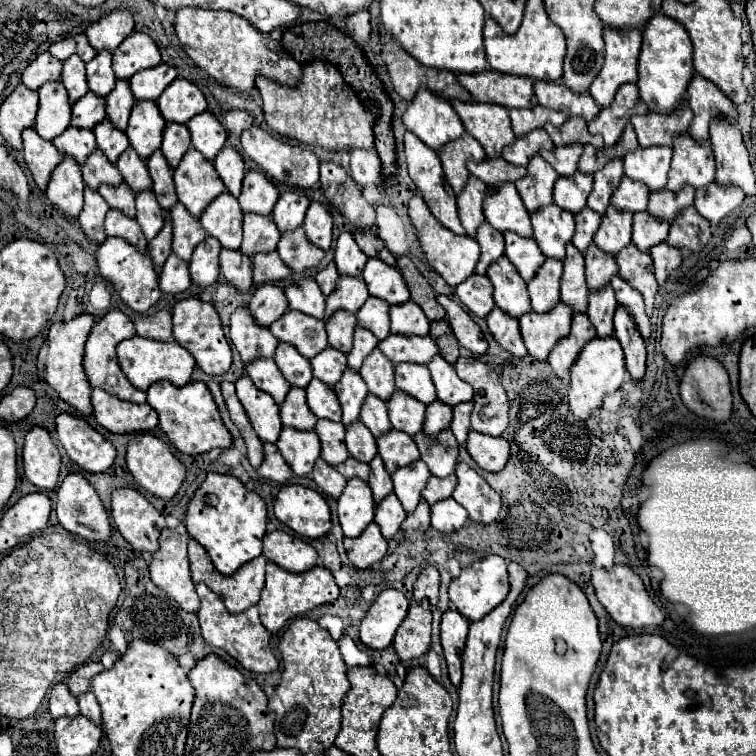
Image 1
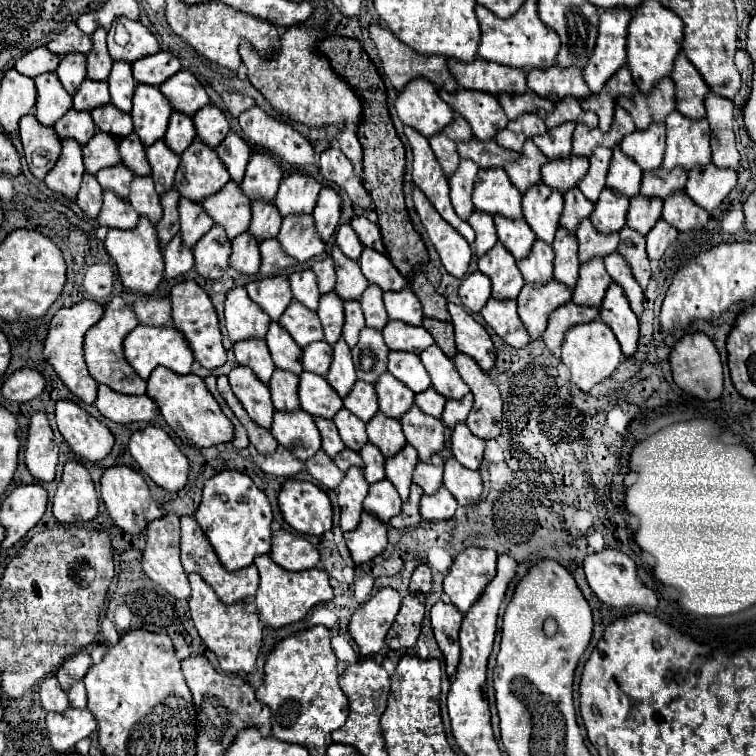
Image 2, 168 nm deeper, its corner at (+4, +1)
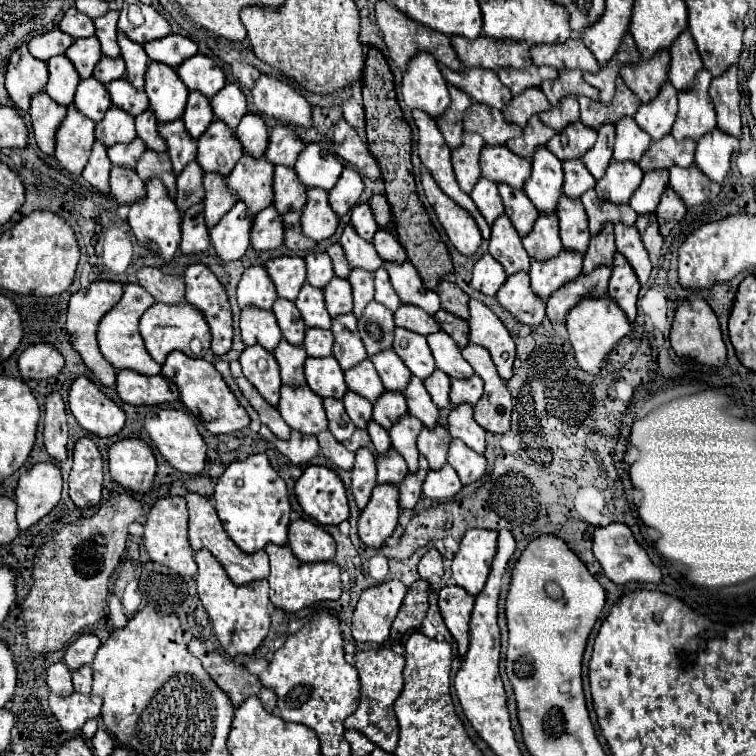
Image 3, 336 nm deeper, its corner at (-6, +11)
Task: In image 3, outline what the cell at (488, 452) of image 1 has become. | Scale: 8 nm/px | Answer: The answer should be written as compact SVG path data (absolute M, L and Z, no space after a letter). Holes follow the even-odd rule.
M456 406L448 416L448 432L452 438L462 440L474 452L484 454L486 450L486 430L476 424L472 416L472 406Z

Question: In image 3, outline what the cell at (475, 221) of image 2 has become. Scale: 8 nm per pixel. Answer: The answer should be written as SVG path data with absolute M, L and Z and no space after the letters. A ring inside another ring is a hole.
M486 178L478 180L478 184L470 192L470 198L474 200L480 214L486 218L486 222L490 226L496 222L498 216L504 214L504 204L502 204L502 198L498 194L496 184L490 184L490 180L486 180Z

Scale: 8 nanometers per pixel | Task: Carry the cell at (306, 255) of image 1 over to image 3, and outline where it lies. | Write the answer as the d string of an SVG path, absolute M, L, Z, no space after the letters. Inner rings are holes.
M320 188L308 190L308 200L306 206L302 208L300 226L302 234L314 242L322 242L336 232L338 216L328 204L328 194L322 192Z

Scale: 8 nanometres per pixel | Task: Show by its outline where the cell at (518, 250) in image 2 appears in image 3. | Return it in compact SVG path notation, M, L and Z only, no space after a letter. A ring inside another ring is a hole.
M498 184L498 190L504 200L506 216L512 220L520 238L528 236L528 232L534 228L534 222L538 220L538 210L534 204L530 204L530 198L524 192L514 192L514 188L506 188L506 184Z

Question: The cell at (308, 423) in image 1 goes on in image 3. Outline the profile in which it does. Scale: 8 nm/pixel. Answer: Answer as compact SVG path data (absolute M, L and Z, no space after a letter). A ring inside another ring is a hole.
M282 338L278 348L274 350L274 358L280 364L280 374L282 374L282 384L284 386L304 386L304 360L306 360L306 350L304 348L294 348L292 344L286 344Z

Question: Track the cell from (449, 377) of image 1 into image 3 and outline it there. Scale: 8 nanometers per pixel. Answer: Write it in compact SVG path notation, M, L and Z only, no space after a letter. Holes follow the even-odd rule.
M440 330L436 334L430 334L428 336L428 346L430 346L432 354L434 354L436 366L444 374L448 374L450 378L464 380L464 378L472 378L474 376L472 366L462 358L458 344L446 332Z

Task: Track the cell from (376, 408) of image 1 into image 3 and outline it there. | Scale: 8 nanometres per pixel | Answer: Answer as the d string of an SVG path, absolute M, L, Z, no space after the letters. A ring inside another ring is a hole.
M364 360L362 364L350 368L350 372L344 372L346 376L346 384L352 392L364 396L368 402L376 402L384 388L382 388L382 382L380 382L380 376L374 368L374 364L370 360Z

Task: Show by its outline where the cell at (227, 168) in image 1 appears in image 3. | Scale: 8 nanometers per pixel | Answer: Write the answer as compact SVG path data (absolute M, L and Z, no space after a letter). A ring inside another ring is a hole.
M246 114L236 128L236 138L242 144L244 152L258 160L264 156L268 144L268 128L258 114Z

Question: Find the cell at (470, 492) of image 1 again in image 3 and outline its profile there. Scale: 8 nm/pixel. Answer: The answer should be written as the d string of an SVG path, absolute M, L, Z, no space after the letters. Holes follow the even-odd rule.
M460 440L450 442L448 464L458 472L464 486L480 480L486 474L486 458L482 454L476 454L474 450L470 450Z

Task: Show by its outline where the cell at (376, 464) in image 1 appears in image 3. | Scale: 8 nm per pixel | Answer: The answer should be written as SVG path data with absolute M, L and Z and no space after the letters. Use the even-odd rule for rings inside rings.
M374 420L368 424L368 434L370 434L370 438L372 438L372 442L374 442L374 448L376 448L376 452L378 452L378 456L384 456L388 450L390 450L390 436L388 436L388 432L380 426L380 424L376 424Z

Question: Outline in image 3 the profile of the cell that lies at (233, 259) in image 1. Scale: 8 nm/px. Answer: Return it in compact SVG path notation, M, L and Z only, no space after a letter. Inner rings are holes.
M274 206L258 212L254 216L252 232L250 232L250 246L258 252L270 252L282 246L282 216L274 212Z

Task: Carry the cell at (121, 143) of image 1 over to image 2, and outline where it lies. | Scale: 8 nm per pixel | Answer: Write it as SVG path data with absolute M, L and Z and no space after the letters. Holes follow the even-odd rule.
M112 104L92 110L92 118L94 118L94 124L98 126L98 130L104 130L104 132L116 136L118 140L122 140L124 136L128 136L134 130L132 116L124 114L122 110L116 110Z

